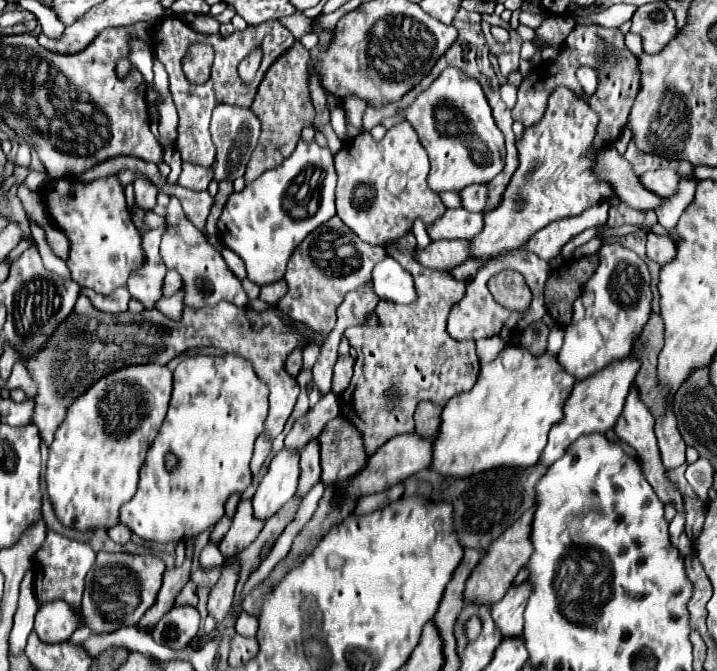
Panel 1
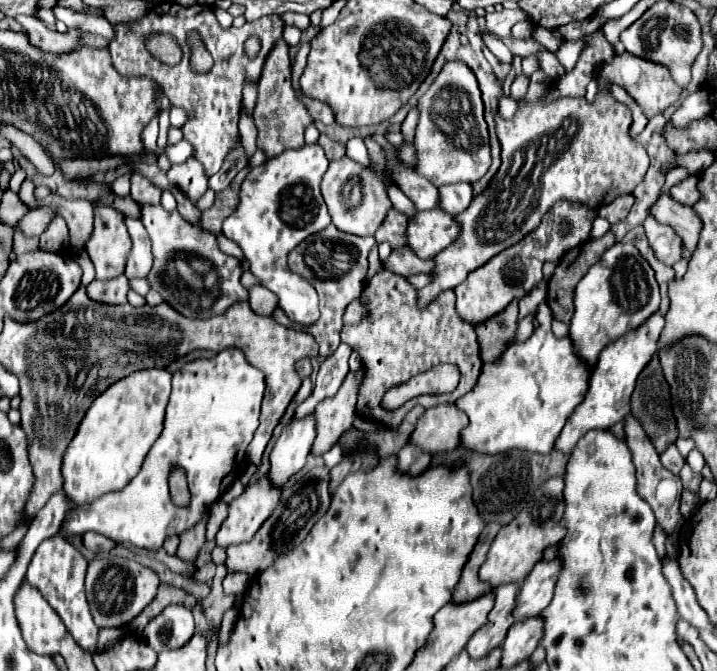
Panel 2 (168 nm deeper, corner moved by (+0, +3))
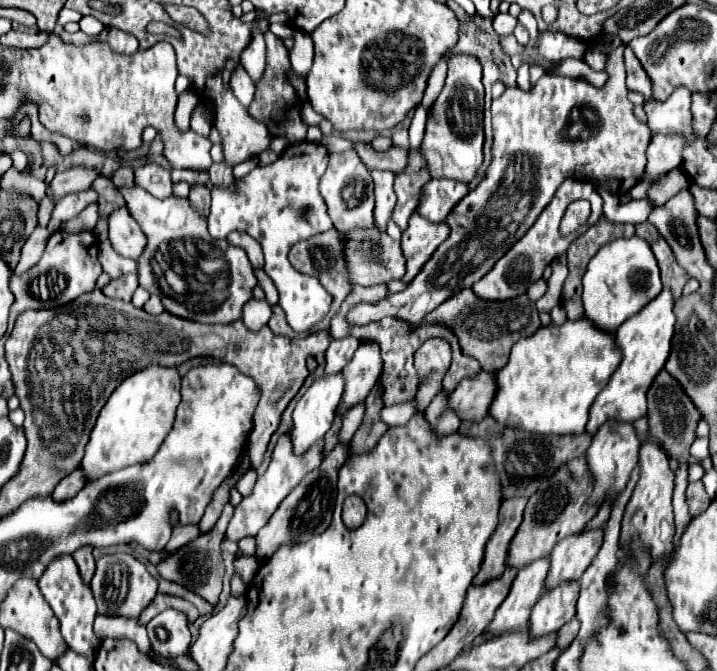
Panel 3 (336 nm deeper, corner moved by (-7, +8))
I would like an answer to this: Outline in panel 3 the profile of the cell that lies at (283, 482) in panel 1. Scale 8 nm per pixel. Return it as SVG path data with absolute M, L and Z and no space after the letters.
M320 375L318 379L314 379L314 383L308 387L308 391L300 397L300 401L296 403L296 409L292 413L294 425L288 431L288 437L292 439L296 455L302 455L304 451L308 451L330 429L330 425L334 421L334 413L336 413L338 401L342 397L342 391L344 391L342 375Z

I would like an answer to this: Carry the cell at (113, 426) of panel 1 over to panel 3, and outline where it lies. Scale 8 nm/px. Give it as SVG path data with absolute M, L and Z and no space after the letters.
M148 365L142 371L130 375L116 387L112 399L102 407L100 419L96 421L88 447L82 457L84 475L88 481L100 479L104 473L112 473L130 465L150 461L172 429L176 407L180 403L180 375L176 367Z

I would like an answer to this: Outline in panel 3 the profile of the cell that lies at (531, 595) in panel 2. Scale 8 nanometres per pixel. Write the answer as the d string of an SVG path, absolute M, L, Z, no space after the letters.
M590 531L564 537L550 553L546 591L562 583L580 581L580 575L588 569L588 565L600 551L602 535L604 535L602 531Z

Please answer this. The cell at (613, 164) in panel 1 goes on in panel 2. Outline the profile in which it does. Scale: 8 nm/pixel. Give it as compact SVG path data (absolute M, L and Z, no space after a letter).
M661 196L653 206L651 206L651 216L655 216L659 222L669 224L675 228L675 232L683 238L685 248L689 252L695 250L699 232L701 232L701 218L691 206L683 206L675 202L671 196Z

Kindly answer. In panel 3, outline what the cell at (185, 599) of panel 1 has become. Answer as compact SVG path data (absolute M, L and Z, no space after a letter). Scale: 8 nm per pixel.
M158 593L156 595L156 599L142 611L142 615L140 615L140 623L142 625L148 625L150 623L150 619L154 619L160 611L164 611L164 609L168 609L168 607L174 607L174 609L180 609L180 611L184 611L186 615L188 615L188 621L192 623L194 619L198 619L198 609L190 603L190 601L186 601L186 599L180 599L180 597L174 597L174 595L166 595L166 593Z

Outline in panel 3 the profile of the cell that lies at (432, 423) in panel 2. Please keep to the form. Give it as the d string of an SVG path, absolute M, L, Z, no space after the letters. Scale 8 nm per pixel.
M480 371L472 379L464 379L450 395L448 405L462 421L482 421L488 413L490 401L494 397L496 383L492 383L492 373Z

